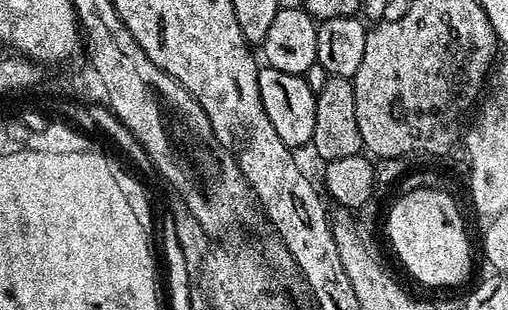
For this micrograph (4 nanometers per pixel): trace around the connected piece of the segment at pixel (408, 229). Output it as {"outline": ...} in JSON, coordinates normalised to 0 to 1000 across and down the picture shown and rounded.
{"outline":[[[815,610],[781,626],[772,671],[764,681],[764,710],[754,710],[754,755],[764,755],[764,784],[787,848],[827,913],[843,926],[898,926],[921,900],[929,874],[929,784],[921,774],[921,745],[913,735],[913,706],[906,697],[906,668],[874,619],[874,610]]]}

